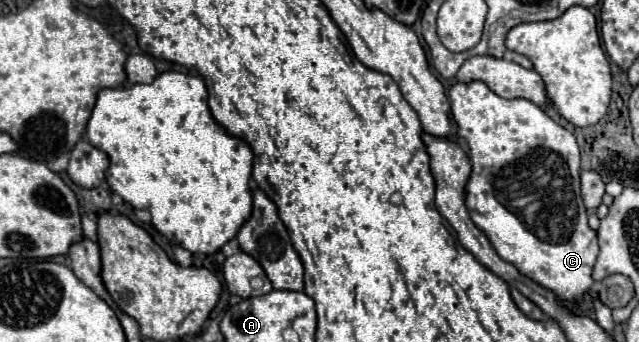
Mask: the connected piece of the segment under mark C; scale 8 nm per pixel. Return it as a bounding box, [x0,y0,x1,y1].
[449,81,599,303]

